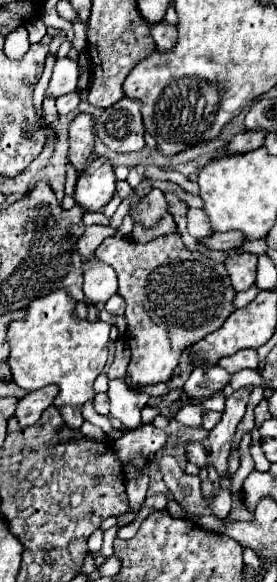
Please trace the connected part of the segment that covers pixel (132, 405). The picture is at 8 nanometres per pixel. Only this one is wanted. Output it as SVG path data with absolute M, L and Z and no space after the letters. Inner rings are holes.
M109 380L111 416L119 418L129 430L141 426L141 410L147 406L149 396L129 388L125 380Z

